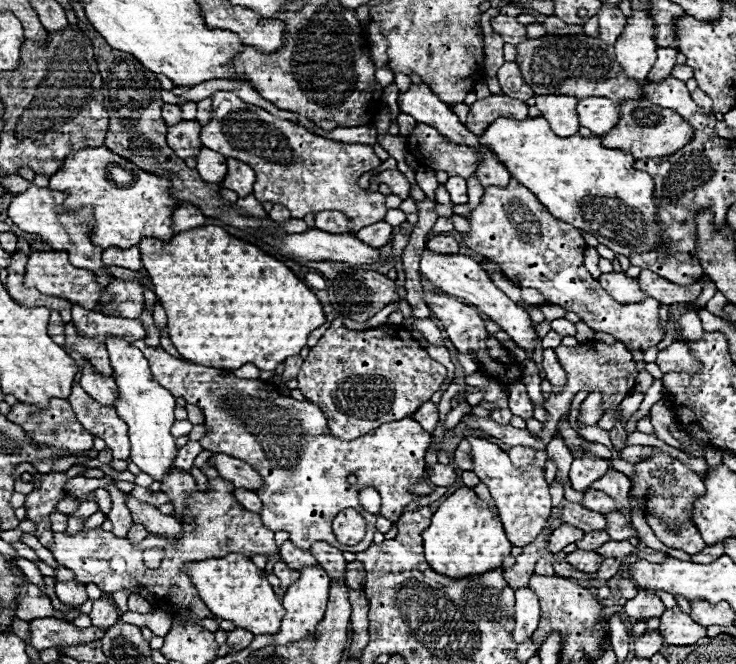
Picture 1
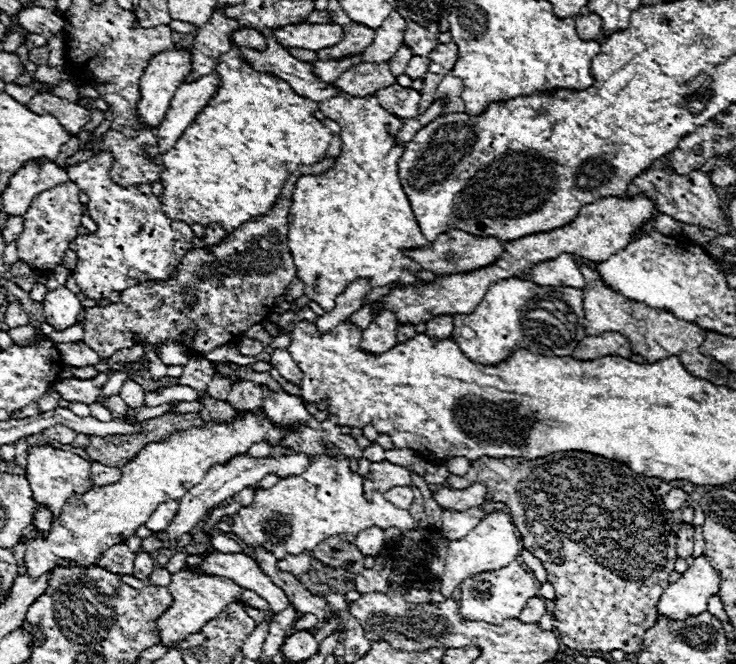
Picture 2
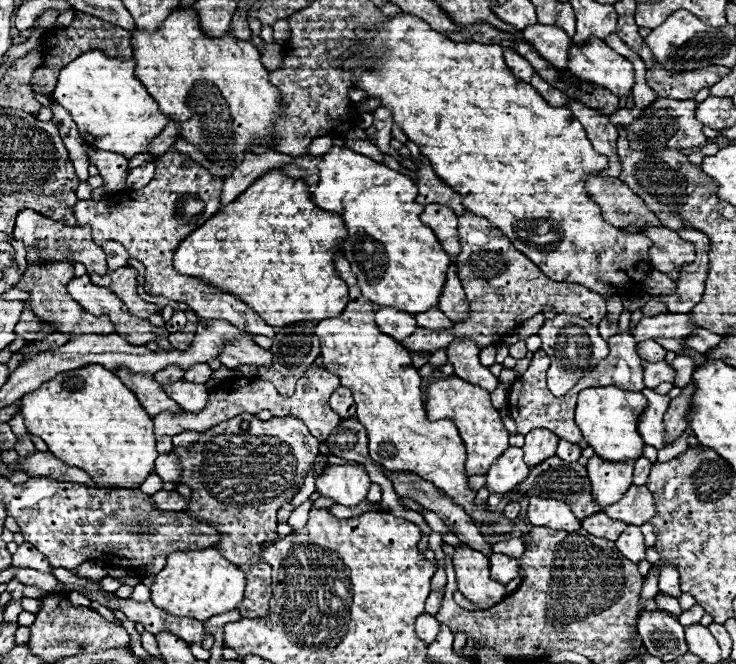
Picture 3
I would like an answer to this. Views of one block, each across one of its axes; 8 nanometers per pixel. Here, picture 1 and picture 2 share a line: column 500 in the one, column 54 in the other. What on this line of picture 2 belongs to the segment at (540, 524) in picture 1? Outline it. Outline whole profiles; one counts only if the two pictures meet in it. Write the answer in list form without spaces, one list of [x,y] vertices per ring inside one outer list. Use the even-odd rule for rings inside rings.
[[[32,446],[28,448],[28,468],[26,478],[32,484],[32,492],[36,496],[36,504],[48,506],[52,510],[52,520],[56,520],[62,512],[66,500],[74,494],[84,494],[94,488],[90,462],[80,458],[78,454],[66,450],[54,450],[50,446]]]

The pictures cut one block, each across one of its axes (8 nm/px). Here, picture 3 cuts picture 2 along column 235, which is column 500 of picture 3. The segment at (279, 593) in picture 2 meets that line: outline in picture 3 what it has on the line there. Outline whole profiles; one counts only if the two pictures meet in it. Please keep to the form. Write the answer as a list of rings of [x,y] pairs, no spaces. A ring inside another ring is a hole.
[[[492,554],[490,556],[490,576],[502,584],[508,584],[512,578],[518,576],[518,560],[506,554]]]

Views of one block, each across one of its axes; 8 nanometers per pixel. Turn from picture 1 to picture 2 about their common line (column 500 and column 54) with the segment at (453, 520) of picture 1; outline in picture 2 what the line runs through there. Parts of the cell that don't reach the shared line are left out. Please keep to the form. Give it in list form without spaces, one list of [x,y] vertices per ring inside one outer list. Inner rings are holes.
[[[238,416],[232,424],[214,424],[180,430],[164,442],[152,442],[144,446],[138,456],[122,466],[124,476],[110,486],[96,486],[84,496],[72,496],[66,500],[60,520],[52,524],[50,536],[36,540],[24,540],[26,544],[26,572],[30,576],[42,576],[56,566],[56,560],[74,560],[78,564],[96,564],[98,556],[110,546],[124,544],[128,536],[142,526],[158,504],[168,500],[180,500],[192,486],[200,484],[206,470],[214,464],[224,464],[236,454],[246,454],[254,442],[268,440],[272,446],[284,436],[284,430],[274,428],[272,422],[256,416]]]

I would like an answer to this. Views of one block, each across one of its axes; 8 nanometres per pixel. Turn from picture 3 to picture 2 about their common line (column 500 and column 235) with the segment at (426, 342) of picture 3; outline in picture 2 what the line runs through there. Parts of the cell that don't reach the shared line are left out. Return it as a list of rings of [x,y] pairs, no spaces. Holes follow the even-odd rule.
[[[332,158],[314,166],[300,166],[288,176],[276,204],[266,216],[240,226],[216,246],[188,252],[180,264],[180,272],[176,272],[172,280],[144,282],[124,290],[116,304],[88,308],[82,342],[104,360],[118,350],[138,344],[134,334],[144,336],[154,348],[160,340],[174,340],[194,354],[206,354],[236,340],[250,326],[266,322],[274,310],[276,298],[282,296],[284,288],[296,278],[294,260],[288,248],[288,210],[294,184],[304,174],[318,176],[332,166]],[[162,286],[168,290],[166,296],[158,296],[158,288]]]

